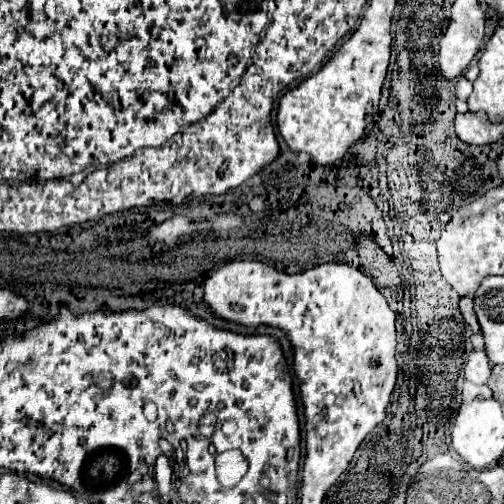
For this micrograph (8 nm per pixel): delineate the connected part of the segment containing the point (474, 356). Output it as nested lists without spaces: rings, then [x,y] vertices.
[[[475,350],[471,352],[471,356],[467,358],[467,364],[465,364],[465,378],[473,384],[487,384],[491,376],[491,364],[485,356],[483,350]]]

